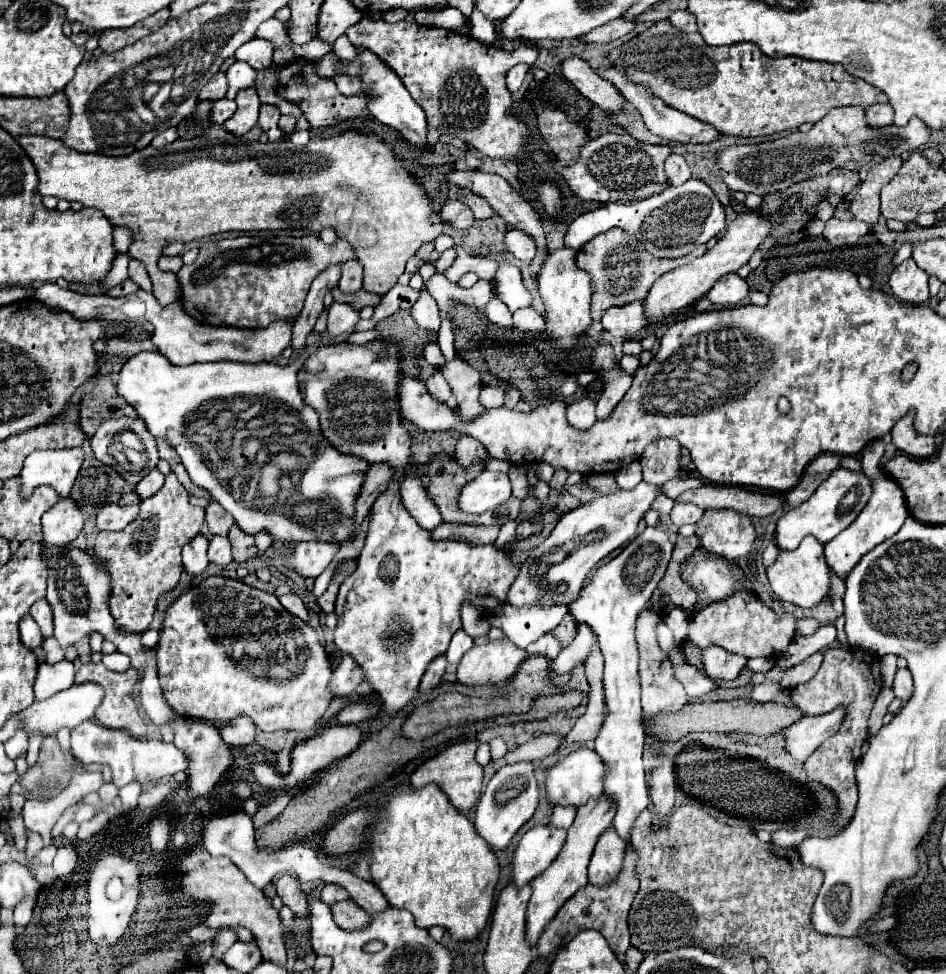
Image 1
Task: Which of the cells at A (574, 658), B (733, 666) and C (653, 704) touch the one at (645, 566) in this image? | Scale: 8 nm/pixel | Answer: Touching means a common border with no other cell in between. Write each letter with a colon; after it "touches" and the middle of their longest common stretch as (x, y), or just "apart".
A: touches (591, 630)
B: apart
C: touches (638, 664)

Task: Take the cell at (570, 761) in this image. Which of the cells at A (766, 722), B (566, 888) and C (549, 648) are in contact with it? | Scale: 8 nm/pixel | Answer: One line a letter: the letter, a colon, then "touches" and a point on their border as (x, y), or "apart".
A: apart
B: touches (589, 800)
C: apart

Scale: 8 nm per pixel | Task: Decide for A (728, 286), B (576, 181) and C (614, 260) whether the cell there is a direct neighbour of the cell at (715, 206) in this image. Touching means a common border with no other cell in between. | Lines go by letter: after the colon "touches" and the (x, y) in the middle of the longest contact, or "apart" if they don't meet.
A: apart
B: touches (634, 200)
C: touches (633, 236)

